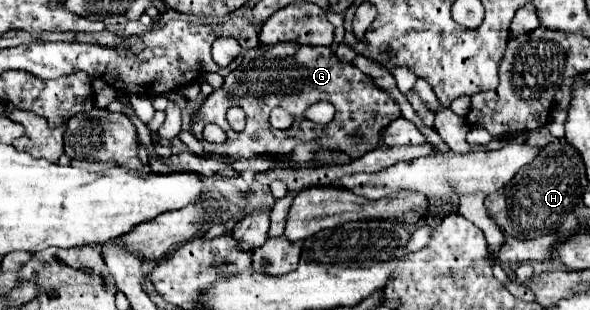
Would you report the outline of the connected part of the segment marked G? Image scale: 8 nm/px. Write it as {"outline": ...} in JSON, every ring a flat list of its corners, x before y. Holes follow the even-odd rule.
{"outline":[[278,43,276,57,274,57,274,45,258,45,254,49,242,51,242,65,230,71,222,87,216,89,204,101,204,105,200,107,198,115,192,121,190,131,202,143,204,151,222,153,230,159,250,159,262,153,272,155,290,153,296,143,310,141,314,137,320,139,322,149,342,149,350,153,354,159,358,159,380,143,378,139,374,139,374,131,378,131,378,127,386,127,398,117,400,117,398,103,384,89,376,87,372,77,364,75,354,63,340,61,330,51,330,47],[318,101,330,101,336,107,336,115,328,125,316,125,302,115,312,103],[234,105,242,107,248,117,246,129,240,133,232,131,226,121,226,109],[276,105,294,115,292,127,284,131,272,129,268,117],[206,123,220,125,226,131,226,141,220,145,208,143,202,137,202,129],[358,147,364,147,364,153,358,153]]}

